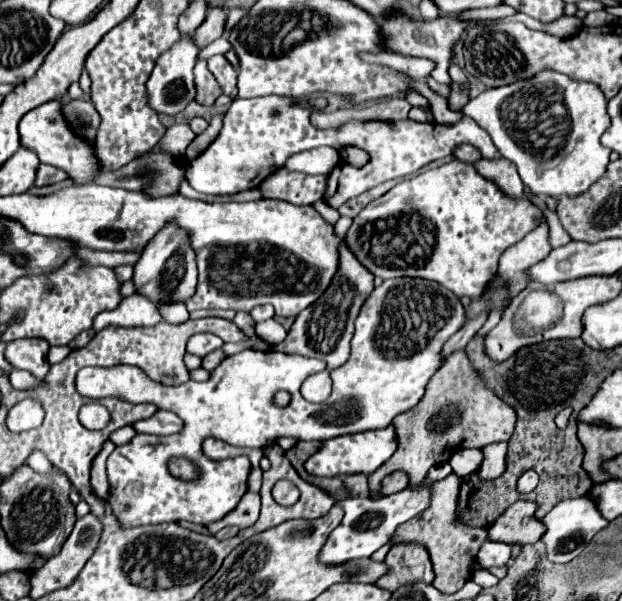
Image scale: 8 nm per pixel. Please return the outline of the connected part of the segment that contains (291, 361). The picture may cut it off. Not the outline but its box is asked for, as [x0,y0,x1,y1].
[76,277,464,527]

